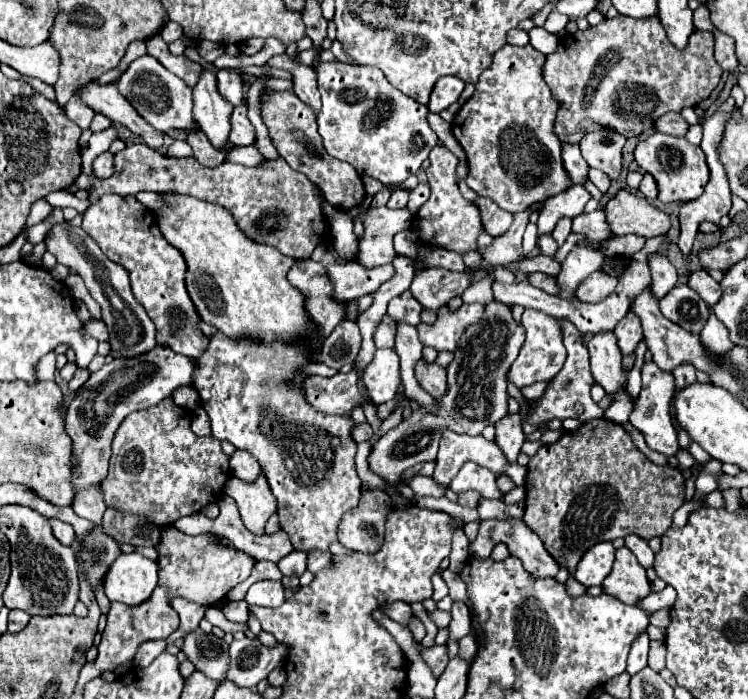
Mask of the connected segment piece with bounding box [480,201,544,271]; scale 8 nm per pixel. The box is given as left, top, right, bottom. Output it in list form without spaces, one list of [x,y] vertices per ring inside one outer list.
[[[538,201],[534,205],[530,205],[528,209],[514,213],[514,223],[510,225],[510,229],[498,237],[494,237],[492,245],[488,245],[486,249],[480,249],[482,255],[482,265],[480,271],[488,271],[488,267],[498,265],[498,263],[512,263],[522,255],[522,233],[528,225],[528,217],[534,209],[542,209],[544,201]]]

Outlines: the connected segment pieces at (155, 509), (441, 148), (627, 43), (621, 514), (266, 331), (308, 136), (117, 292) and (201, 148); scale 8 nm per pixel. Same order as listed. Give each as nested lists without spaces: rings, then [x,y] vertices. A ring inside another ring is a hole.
[[[164,397],[158,405],[130,413],[126,421],[118,427],[118,433],[112,443],[112,459],[106,479],[102,481],[102,493],[108,507],[150,515],[158,525],[172,525],[184,515],[198,513],[212,501],[222,497],[222,487],[230,477],[228,455],[222,453],[220,441],[214,437],[198,437],[190,429],[190,413],[178,407],[170,397]]]
[[[436,145],[430,151],[430,167],[426,169],[430,199],[420,207],[414,217],[414,227],[420,231],[420,239],[429,246],[446,247],[456,253],[476,251],[477,238],[484,228],[481,223],[480,211],[471,202],[463,198],[456,183],[456,167],[458,158],[444,145]]]
[[[618,15],[614,19],[604,19],[602,23],[588,27],[586,31],[562,35],[558,41],[558,49],[552,55],[546,55],[542,67],[544,81],[550,87],[554,99],[560,103],[554,121],[556,137],[562,145],[578,145],[586,133],[614,129],[628,139],[650,131],[654,127],[654,121],[668,111],[682,111],[684,107],[694,107],[696,103],[710,97],[722,77],[722,69],[718,69],[712,51],[714,35],[710,31],[694,31],[684,51],[674,49],[674,45],[670,45],[668,37],[664,35],[658,17],[632,19]]]
[[[594,419],[594,421],[588,421],[584,423],[578,431],[566,431],[556,443],[552,445],[544,445],[540,447],[540,451],[530,459],[528,463],[528,475],[526,475],[526,513],[524,513],[524,523],[542,539],[546,551],[554,557],[554,561],[558,563],[558,567],[564,567],[570,571],[570,575],[574,573],[578,561],[582,559],[582,555],[594,547],[596,543],[602,543],[602,541],[614,541],[618,537],[626,537],[626,535],[638,535],[640,539],[644,541],[650,541],[652,537],[660,537],[670,525],[672,525],[672,515],[674,511],[684,503],[684,477],[678,469],[672,469],[672,467],[658,467],[654,465],[642,451],[638,451],[638,447],[632,443],[630,435],[618,425],[618,423],[612,423],[612,421],[604,421],[604,419]]]
[[[162,193],[164,199],[164,209],[158,211],[158,227],[170,245],[180,249],[186,261],[186,291],[200,315],[202,321],[214,325],[228,337],[256,337],[262,341],[294,341],[294,339],[314,339],[312,327],[314,323],[306,317],[304,311],[304,297],[298,293],[288,281],[286,273],[294,265],[294,259],[282,255],[276,247],[256,243],[248,239],[236,225],[234,217],[230,213],[214,203],[194,199],[190,195],[180,195],[180,193]]]
[[[274,91],[272,95],[262,95],[262,119],[270,131],[270,137],[280,153],[282,159],[288,161],[288,165],[300,173],[304,173],[312,183],[320,185],[328,203],[336,209],[348,211],[356,205],[360,205],[366,197],[362,179],[348,163],[342,163],[334,157],[330,157],[322,145],[322,137],[318,135],[316,127],[316,115],[314,111],[304,105],[304,101],[298,101],[294,93]],[[266,97],[266,99],[264,99]]]
[[[62,221],[48,231],[48,235],[44,237],[44,245],[46,245],[46,251],[50,251],[58,259],[58,263],[78,271],[90,295],[100,303],[104,323],[110,331],[112,351],[120,355],[136,357],[144,351],[150,351],[156,345],[154,323],[146,317],[146,311],[138,305],[138,301],[134,301],[134,295],[130,293],[130,279],[126,269],[122,269],[120,265],[114,265],[102,253],[102,249],[98,249],[94,239],[84,233],[82,227],[74,227],[68,221]]]
[[[192,131],[186,139],[186,143],[192,147],[194,151],[194,159],[200,163],[200,165],[206,165],[206,167],[218,167],[226,161],[224,153],[222,151],[216,151],[212,149],[210,141],[206,141],[206,135],[202,131]]]

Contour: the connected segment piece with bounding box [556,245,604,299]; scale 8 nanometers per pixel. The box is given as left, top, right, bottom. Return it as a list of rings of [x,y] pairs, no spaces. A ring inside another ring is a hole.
[[[574,247],[566,259],[562,261],[562,271],[556,277],[560,293],[558,297],[570,297],[574,299],[574,291],[580,285],[582,279],[586,279],[590,273],[598,271],[600,265],[604,261],[604,255],[596,249],[588,249],[588,247]]]

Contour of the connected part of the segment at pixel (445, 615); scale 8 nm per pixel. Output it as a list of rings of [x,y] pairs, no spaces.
[[[436,610],[430,613],[430,619],[435,623],[438,629],[448,627],[451,621],[451,613],[448,611]]]

